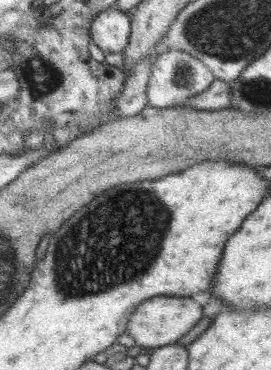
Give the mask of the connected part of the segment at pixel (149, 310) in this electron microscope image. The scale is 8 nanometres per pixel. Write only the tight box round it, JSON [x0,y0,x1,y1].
[125,296,203,348]

